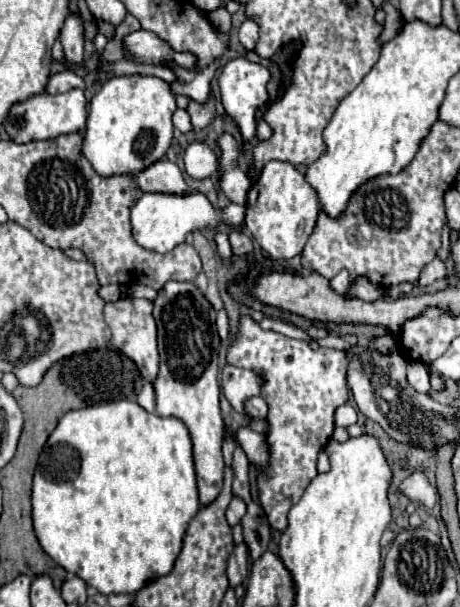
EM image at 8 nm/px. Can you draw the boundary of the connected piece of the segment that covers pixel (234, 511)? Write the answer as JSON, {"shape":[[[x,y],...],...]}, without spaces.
{"shape":[[[233,498],[231,500],[231,504],[229,504],[229,508],[227,508],[227,524],[229,526],[235,526],[235,524],[239,524],[239,520],[243,518],[243,514],[245,514],[245,502],[241,500],[241,498]]]}

